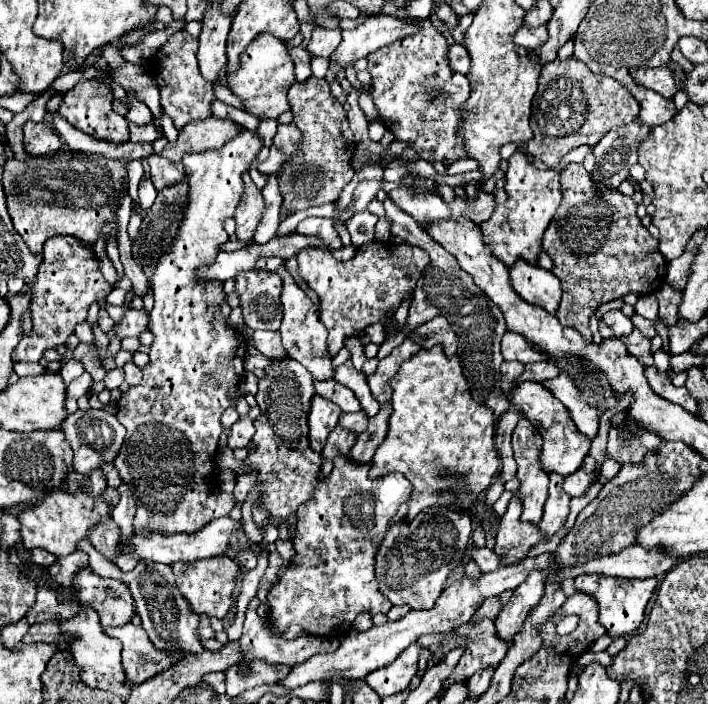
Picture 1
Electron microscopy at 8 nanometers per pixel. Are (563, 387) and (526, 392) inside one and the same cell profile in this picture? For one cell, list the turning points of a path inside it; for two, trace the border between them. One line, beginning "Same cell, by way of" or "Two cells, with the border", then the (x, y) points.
Two cells, with the border (541, 382), (544, 387), (548, 388), (548, 391), (552, 392), (552, 395), (558, 401), (564, 404), (578, 431), (591, 440)

